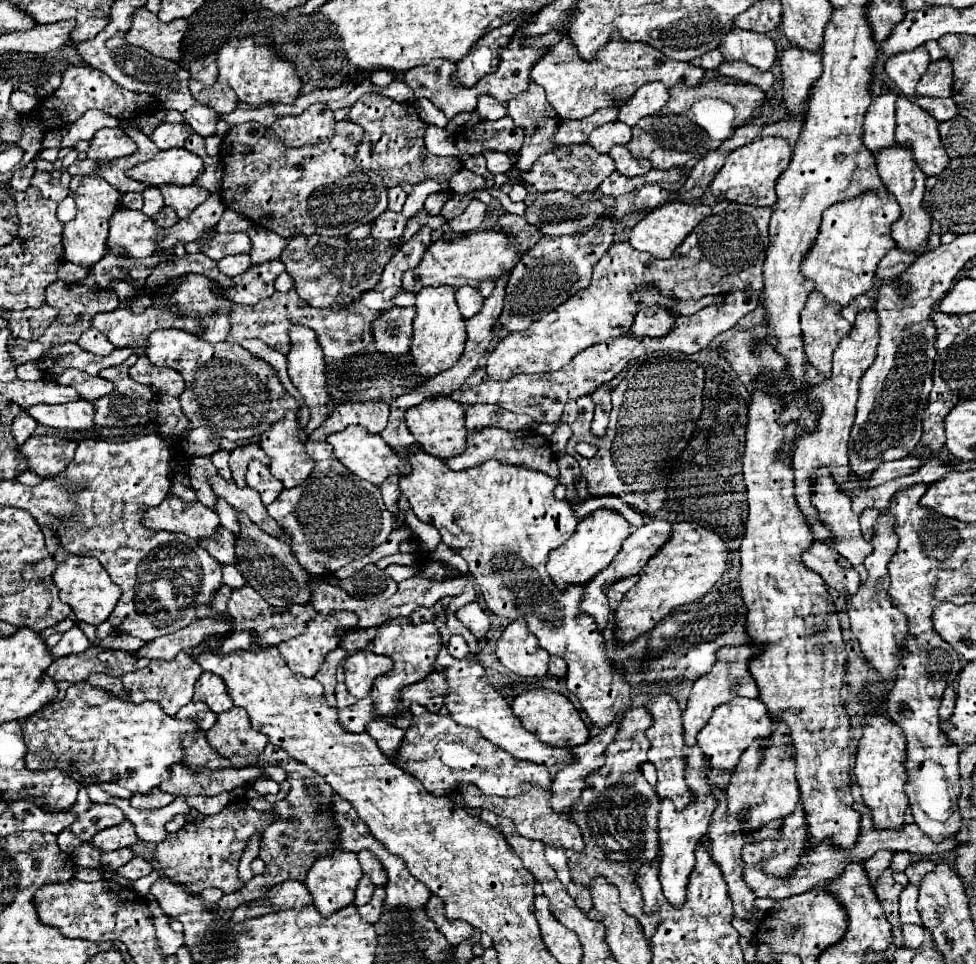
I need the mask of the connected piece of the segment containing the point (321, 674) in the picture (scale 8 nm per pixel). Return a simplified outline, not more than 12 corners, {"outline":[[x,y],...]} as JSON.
{"outline":[[342,647],[326,655],[314,675],[324,687],[324,697],[336,707],[334,699],[336,667],[348,655]]}

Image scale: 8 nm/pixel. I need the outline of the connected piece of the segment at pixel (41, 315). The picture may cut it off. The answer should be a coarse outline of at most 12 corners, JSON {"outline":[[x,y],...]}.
{"outline":[[50,305],[8,311],[12,335],[38,339],[58,311]]}

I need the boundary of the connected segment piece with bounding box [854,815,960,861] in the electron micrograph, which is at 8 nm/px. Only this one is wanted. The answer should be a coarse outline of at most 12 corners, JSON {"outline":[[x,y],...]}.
{"outline":[[862,815],[858,851],[866,861],[880,849],[944,855],[958,849],[954,837],[934,843],[916,823],[876,829]]}

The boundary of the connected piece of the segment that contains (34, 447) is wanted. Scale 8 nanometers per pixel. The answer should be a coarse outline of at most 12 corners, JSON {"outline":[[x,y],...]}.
{"outline":[[32,435],[18,447],[32,473],[60,473],[76,441]]}

